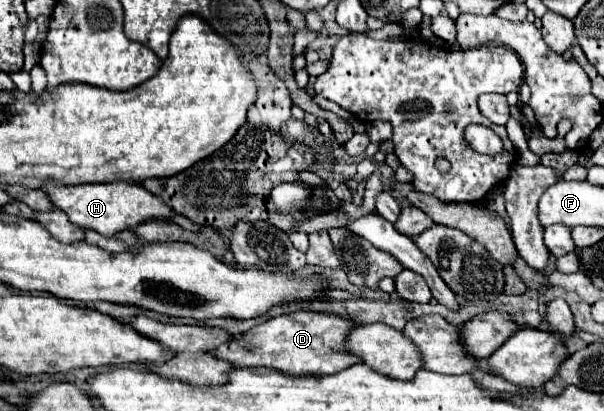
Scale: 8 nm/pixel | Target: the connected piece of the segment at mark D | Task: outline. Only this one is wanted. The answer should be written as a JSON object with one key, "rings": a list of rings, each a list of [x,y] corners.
{"rings":[[[301,310],[269,318],[267,322],[251,328],[243,336],[221,344],[211,354],[219,360],[233,364],[235,368],[267,366],[291,376],[325,376],[325,374],[335,374],[359,362],[357,356],[341,352],[343,340],[351,328],[353,324],[349,320],[343,320],[335,314],[317,314]]]}

